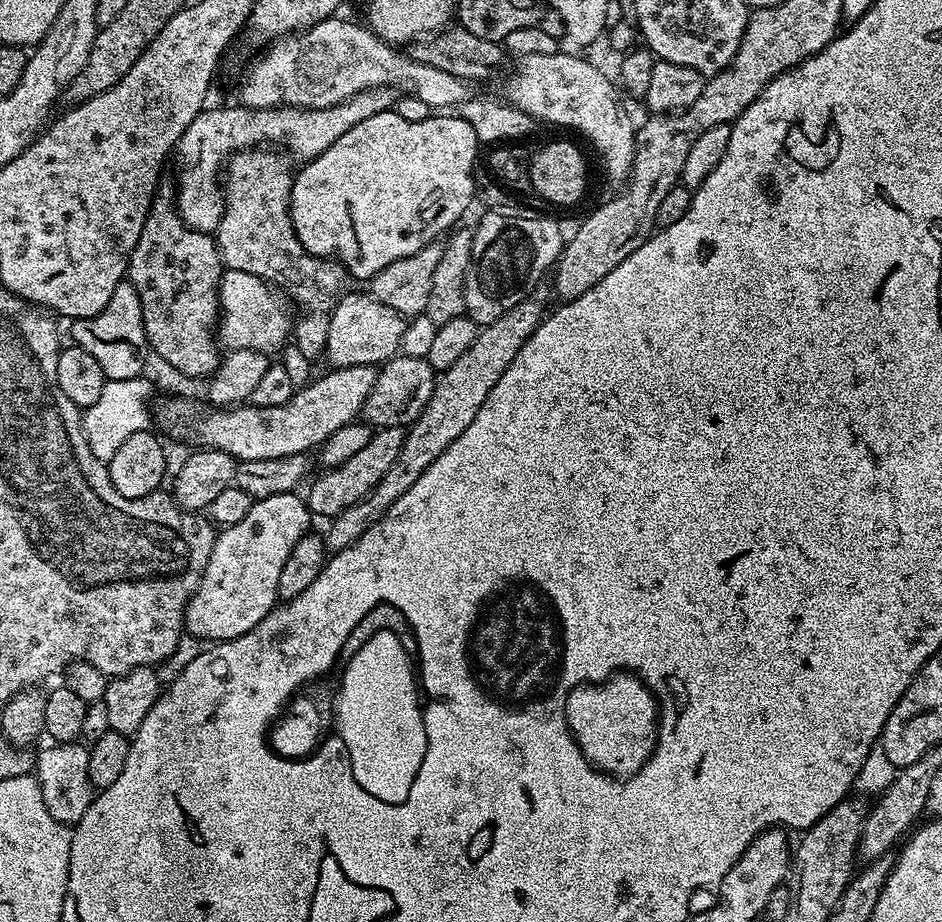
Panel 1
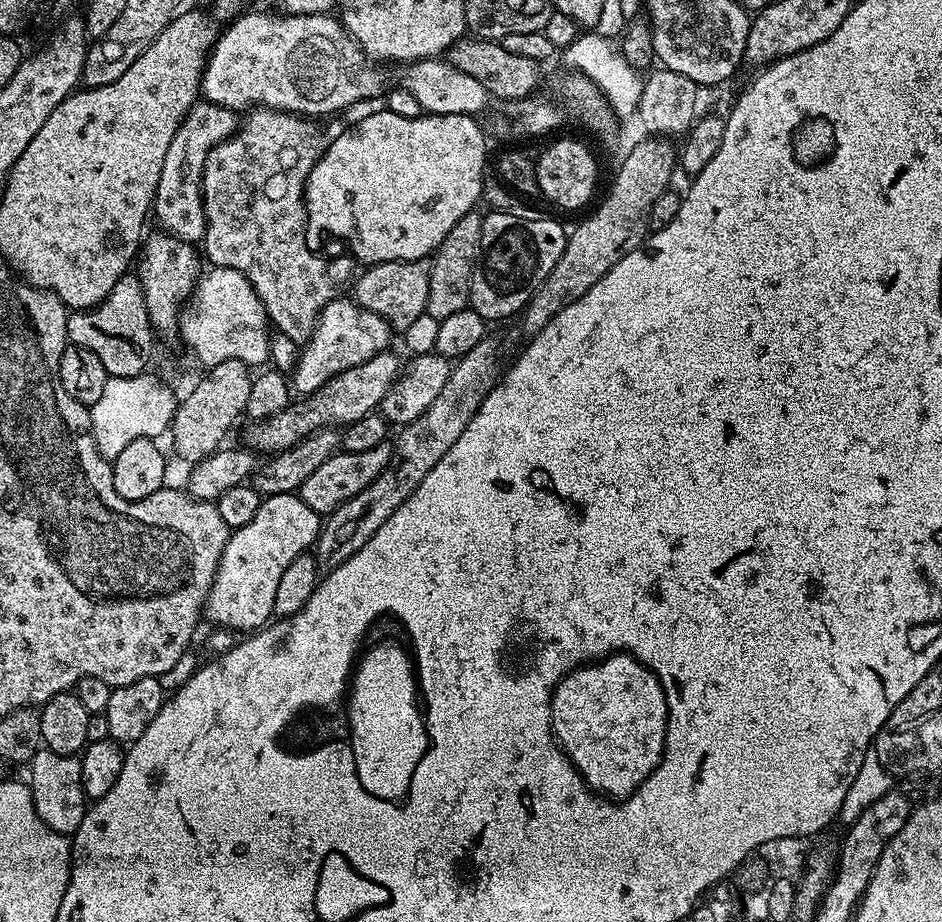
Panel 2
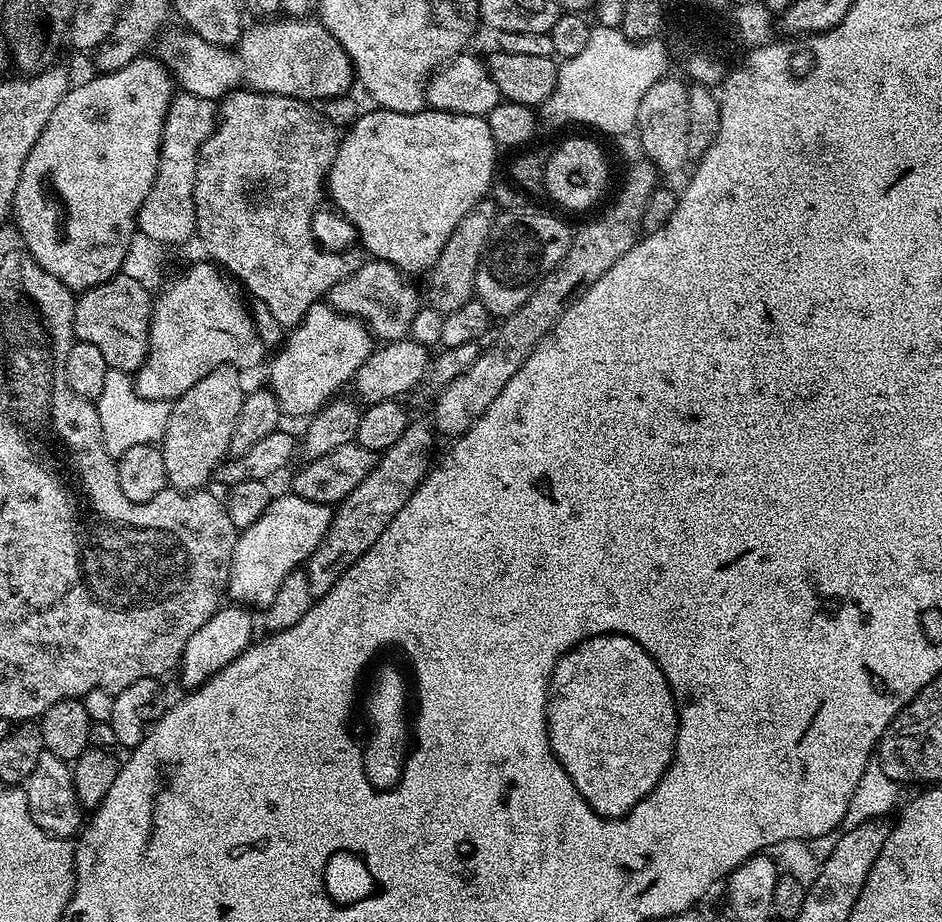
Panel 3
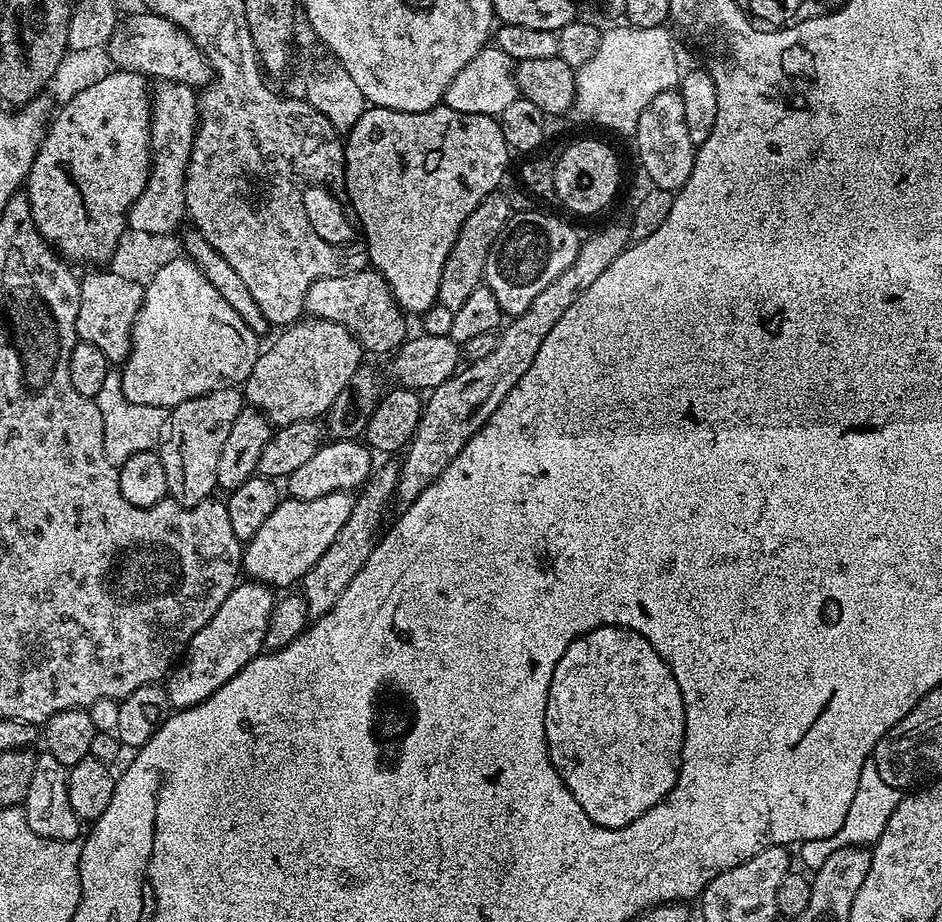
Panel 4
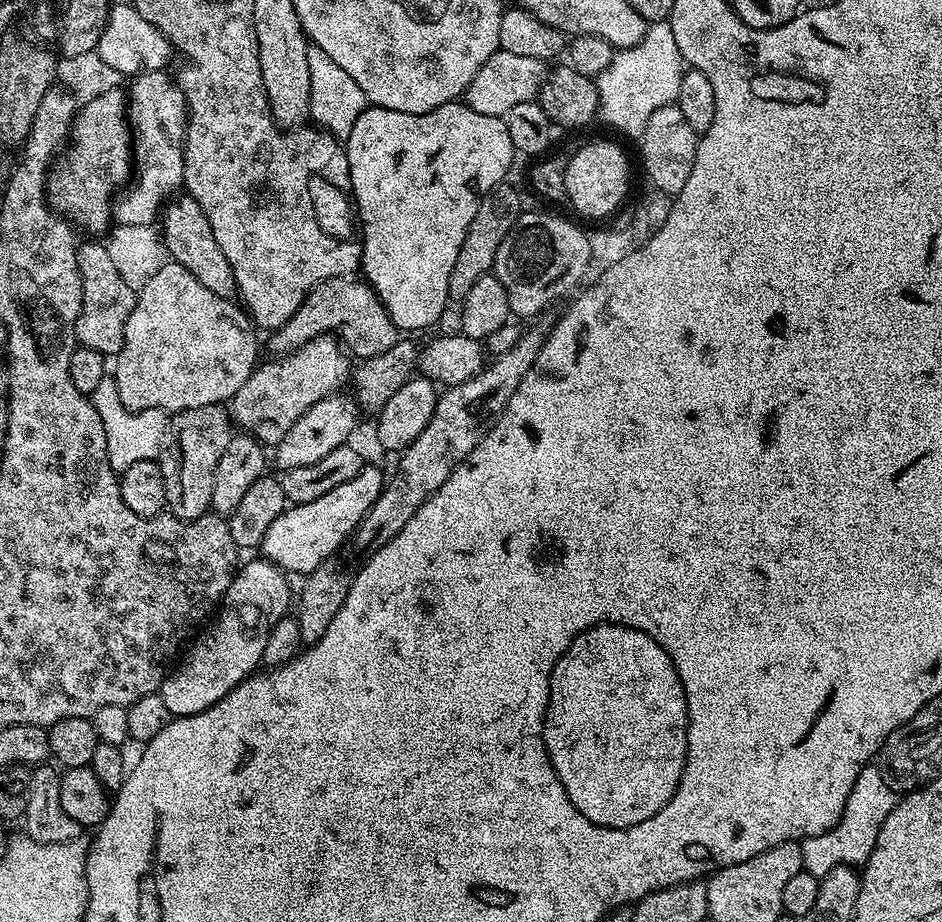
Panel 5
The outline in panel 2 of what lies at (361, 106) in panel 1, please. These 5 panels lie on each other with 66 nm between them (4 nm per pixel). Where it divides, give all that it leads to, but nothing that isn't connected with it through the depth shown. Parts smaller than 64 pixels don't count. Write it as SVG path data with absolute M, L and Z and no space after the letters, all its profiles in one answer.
M197 102L185 114L184 120L174 134L174 142L170 142L170 150L166 150L166 162L162 162L162 174L158 178L158 190L154 201L154 220L159 227L170 236L177 236L188 244L195 245L203 241L206 234L206 214L204 213L204 167L208 152L214 146L228 139L238 127L238 116L233 109L207 102Z

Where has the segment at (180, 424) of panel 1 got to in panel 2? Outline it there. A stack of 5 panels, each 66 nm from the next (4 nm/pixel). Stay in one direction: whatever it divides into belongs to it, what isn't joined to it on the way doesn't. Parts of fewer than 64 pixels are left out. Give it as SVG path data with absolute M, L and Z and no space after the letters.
M392 350L374 354L374 358L366 358L366 362L350 366L350 370L327 380L311 396L303 397L299 401L301 404L289 403L286 410L270 418L249 423L247 447L260 452L268 450L270 454L284 452L287 448L293 448L300 440L313 436L318 430L358 422L358 418L369 416L379 409L382 398L396 383L401 371L402 362L400 364L399 358L392 353Z

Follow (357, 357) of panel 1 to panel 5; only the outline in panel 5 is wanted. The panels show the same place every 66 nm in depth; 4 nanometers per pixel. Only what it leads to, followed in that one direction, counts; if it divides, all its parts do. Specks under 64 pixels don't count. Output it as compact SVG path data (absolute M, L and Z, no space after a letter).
M315 336L310 342L306 342L300 348L293 348L286 356L279 359L272 358L269 364L261 363L242 382L242 390L234 394L230 401L230 412L235 423L240 424L245 433L255 436L265 446L275 446L314 406L314 402L322 402L322 398L339 393L340 388L350 376L350 364L348 368L349 353L337 337Z

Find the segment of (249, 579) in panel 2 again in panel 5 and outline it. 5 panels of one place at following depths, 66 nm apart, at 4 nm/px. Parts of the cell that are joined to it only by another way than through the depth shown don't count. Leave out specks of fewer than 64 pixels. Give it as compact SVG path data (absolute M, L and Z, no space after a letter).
M364 466L357 476L350 478L350 482L334 486L334 490L322 494L322 498L285 508L282 514L278 514L278 518L274 518L270 530L266 530L266 538L258 549L259 555L288 574L307 574L318 566L329 563L333 559L332 555L343 544L345 547L349 543L352 533L360 525L370 506L378 502L385 486L386 476L376 468Z

